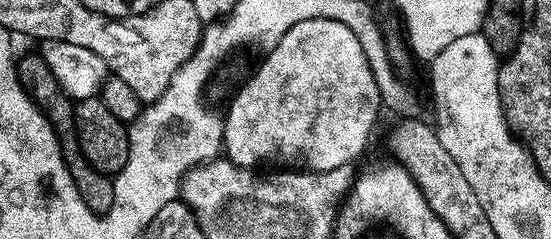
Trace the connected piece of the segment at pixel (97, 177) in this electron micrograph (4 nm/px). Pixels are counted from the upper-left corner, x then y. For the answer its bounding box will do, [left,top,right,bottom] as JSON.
[16,51,113,207]

